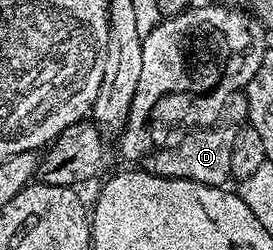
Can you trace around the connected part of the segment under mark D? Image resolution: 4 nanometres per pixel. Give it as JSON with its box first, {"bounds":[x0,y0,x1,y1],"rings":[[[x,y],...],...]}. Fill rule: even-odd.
{"bounds":[142,92,248,187],"rings":[[[237,92],[228,98],[227,107],[222,115],[222,121],[207,128],[196,128],[181,140],[177,146],[165,144],[153,149],[144,155],[142,159],[143,169],[154,176],[163,178],[181,178],[207,186],[223,187],[224,181],[232,178],[230,172],[230,152],[234,148],[234,136],[238,124],[243,123],[248,117],[247,93]]]}

